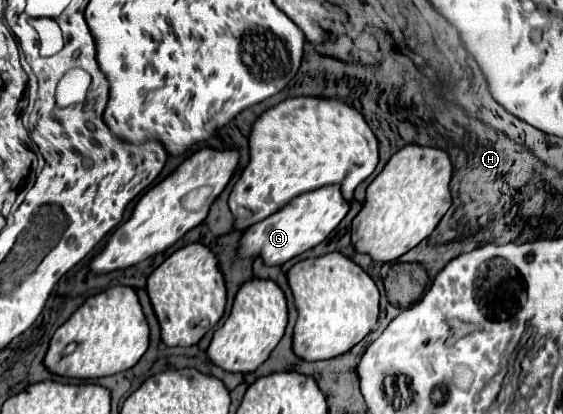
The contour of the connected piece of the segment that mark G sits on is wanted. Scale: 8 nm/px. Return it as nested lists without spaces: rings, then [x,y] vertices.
[[[338,185],[302,193],[274,215],[248,227],[238,241],[238,257],[260,257],[266,265],[282,265],[288,259],[298,257],[300,253],[324,241],[330,235],[330,231],[344,219],[348,209],[350,205],[342,197]]]

